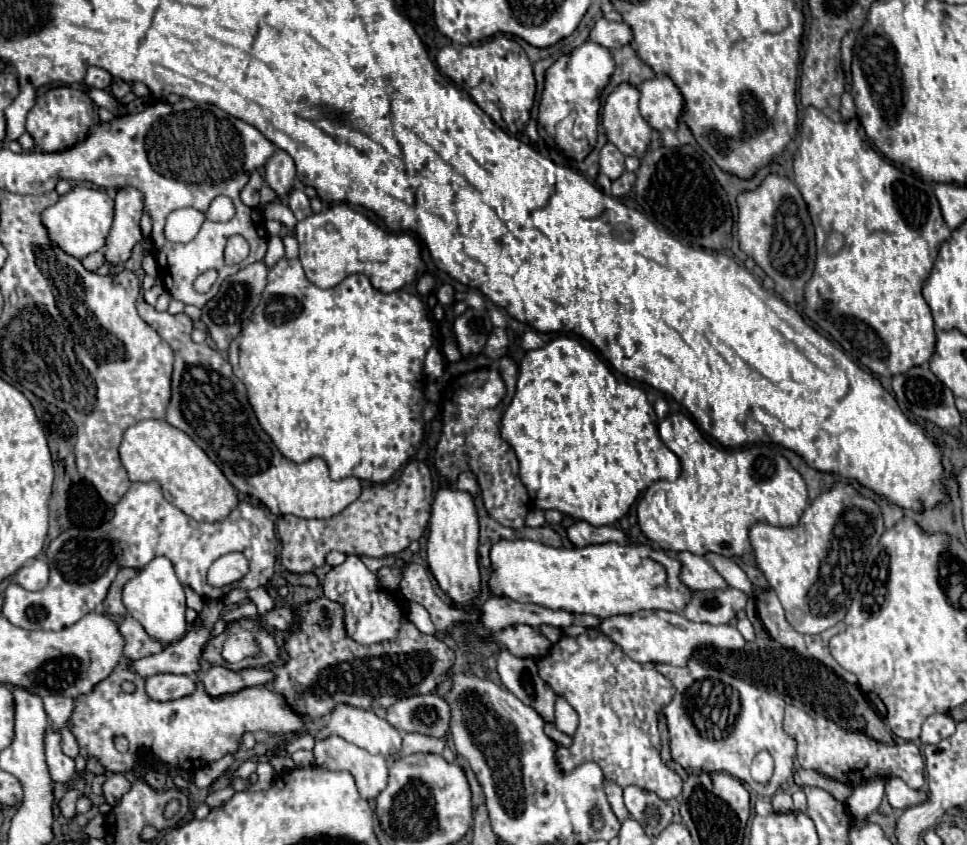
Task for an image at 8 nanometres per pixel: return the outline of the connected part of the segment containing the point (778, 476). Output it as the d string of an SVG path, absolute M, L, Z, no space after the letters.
M677 412L669 414L665 420L659 422L659 434L665 446L677 454L681 460L681 476L675 482L669 480L657 480L653 482L639 506L639 528L641 532L657 542L663 550L675 550L683 552L689 550L693 554L705 554L707 550L723 554L723 556L741 556L751 550L747 532L755 522L767 522L773 526L789 526L797 524L801 512L807 508L807 486L803 476L789 464L785 456L777 452L771 444L752 445L748 448L721 448L713 446L695 426L695 422Z

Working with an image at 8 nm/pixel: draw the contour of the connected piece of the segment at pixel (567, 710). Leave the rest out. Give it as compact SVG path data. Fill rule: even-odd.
M557 696L555 702L555 728L567 736L573 736L573 732L577 730L577 712L563 696Z

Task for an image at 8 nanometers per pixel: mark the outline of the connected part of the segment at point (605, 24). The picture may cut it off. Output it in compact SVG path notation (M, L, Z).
M599 18L589 32L589 40L615 50L631 42L631 28L623 22L609 22L605 18Z

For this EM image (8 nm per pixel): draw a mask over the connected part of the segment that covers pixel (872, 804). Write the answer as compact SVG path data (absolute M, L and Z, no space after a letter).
M875 776L859 786L855 786L853 796L849 796L849 800L845 802L849 808L849 814L855 820L865 820L867 814L875 812L881 798L883 798L883 788L885 788L885 780L881 776Z

